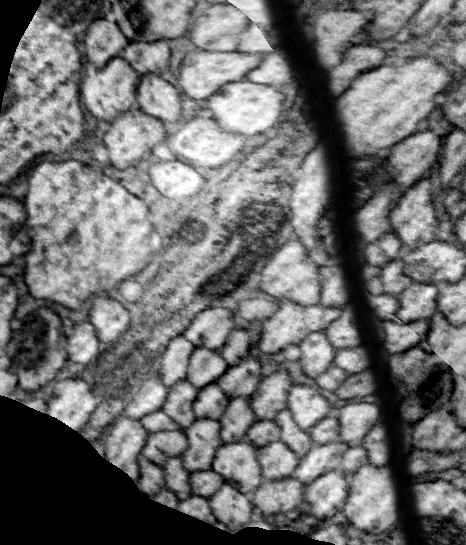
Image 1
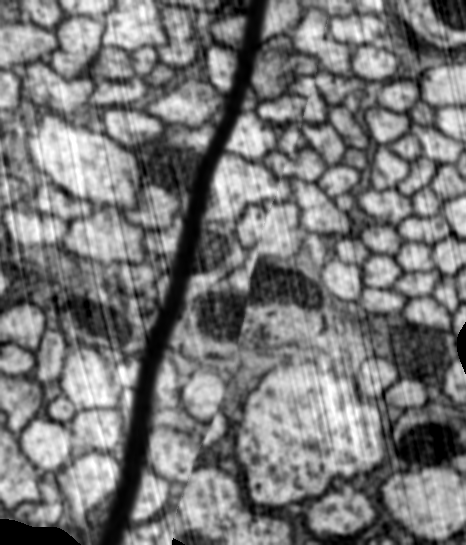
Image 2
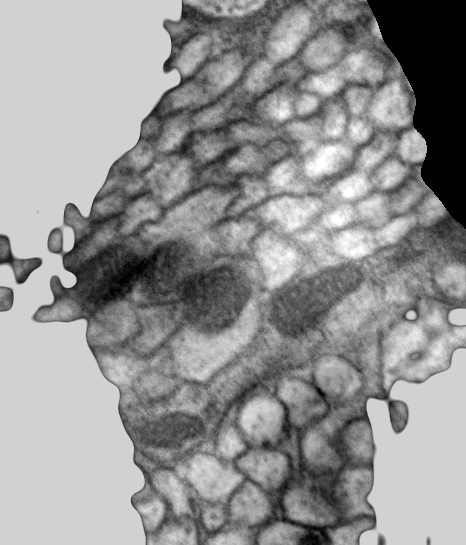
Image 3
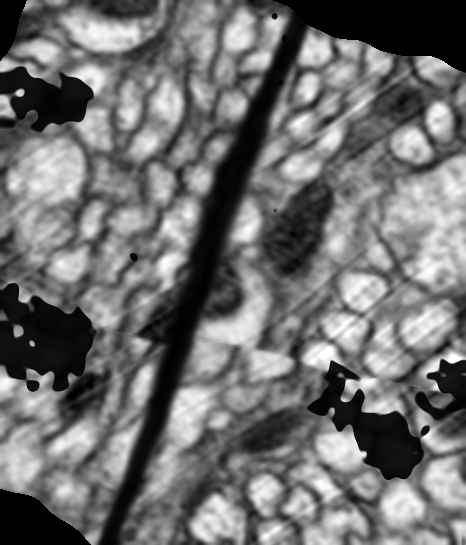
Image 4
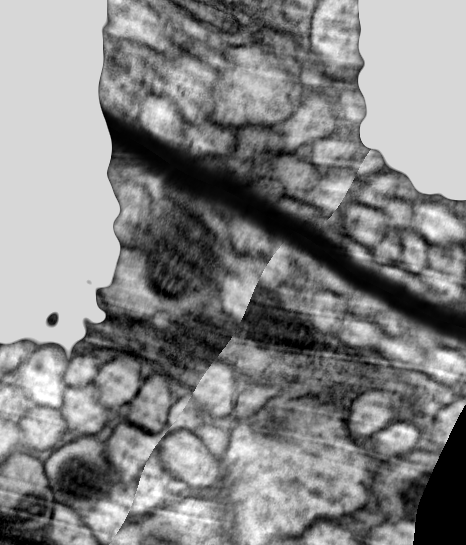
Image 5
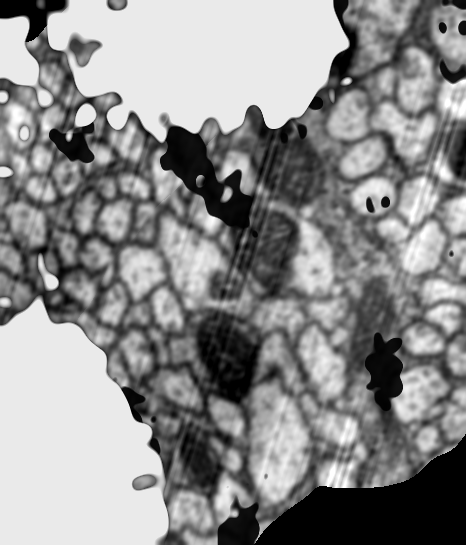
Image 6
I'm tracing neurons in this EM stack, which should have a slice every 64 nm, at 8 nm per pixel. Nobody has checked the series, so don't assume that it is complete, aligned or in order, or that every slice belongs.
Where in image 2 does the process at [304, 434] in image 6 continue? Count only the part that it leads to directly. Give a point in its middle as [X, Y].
[94, 167]

